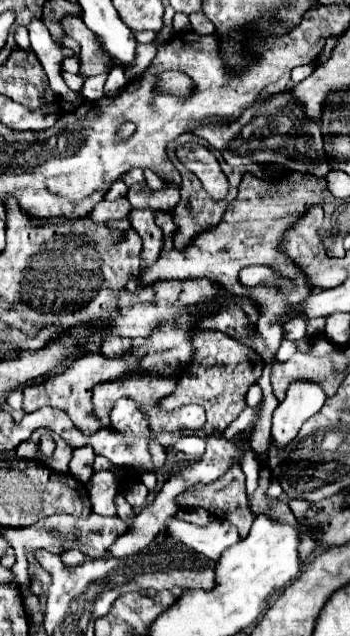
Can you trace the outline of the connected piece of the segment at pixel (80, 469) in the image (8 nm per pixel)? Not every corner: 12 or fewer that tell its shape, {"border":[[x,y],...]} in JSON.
{"border":[[77,449],[69,461],[69,475],[89,483],[95,453]]}

